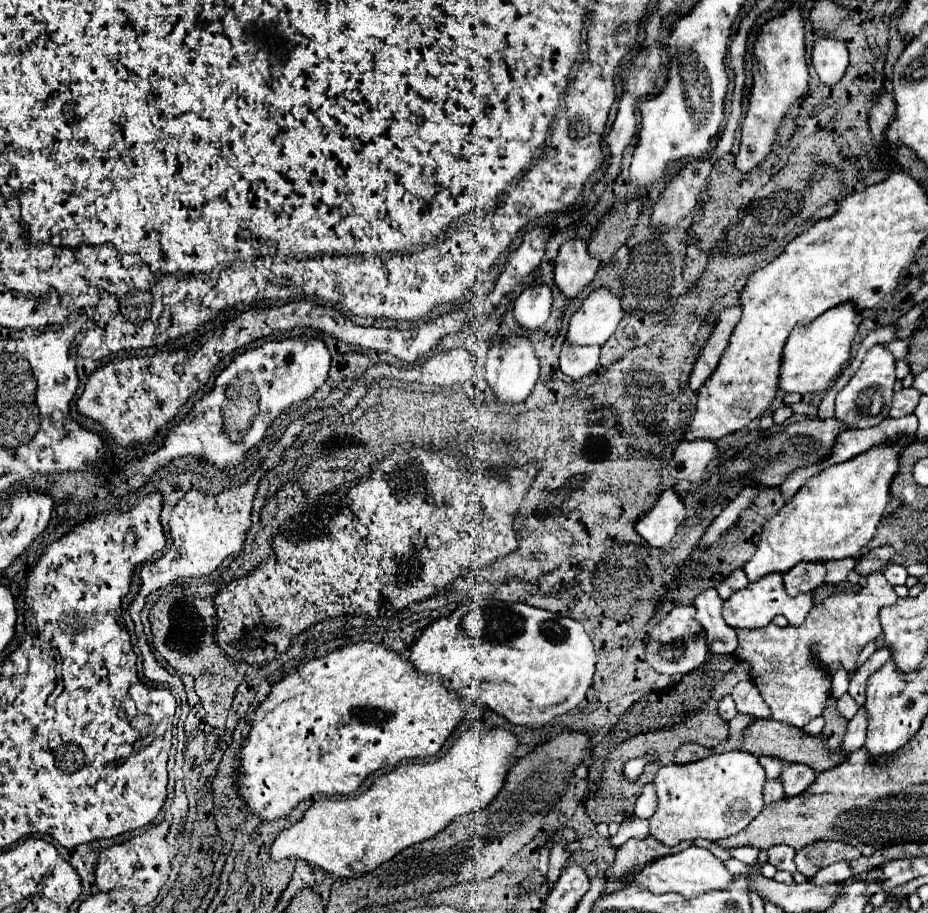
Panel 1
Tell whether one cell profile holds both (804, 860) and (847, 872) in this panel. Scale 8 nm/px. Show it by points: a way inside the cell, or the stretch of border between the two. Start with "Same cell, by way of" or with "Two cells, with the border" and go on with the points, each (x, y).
Two cells, with the border (811, 880), (821, 869), (824, 869), (825, 867), (832, 865), (833, 863), (843, 861), (850, 862)

